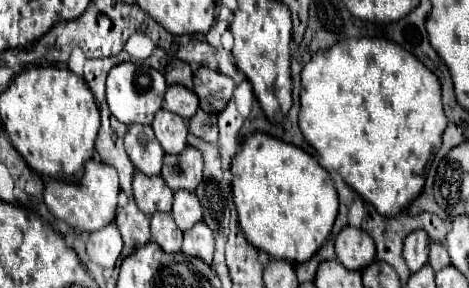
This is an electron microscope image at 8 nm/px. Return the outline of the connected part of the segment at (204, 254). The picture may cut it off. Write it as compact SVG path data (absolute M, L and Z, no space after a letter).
M198 221L192 229L188 229L184 233L182 251L192 255L192 257L200 257L204 263L212 263L214 237L212 237L210 227L204 221Z

